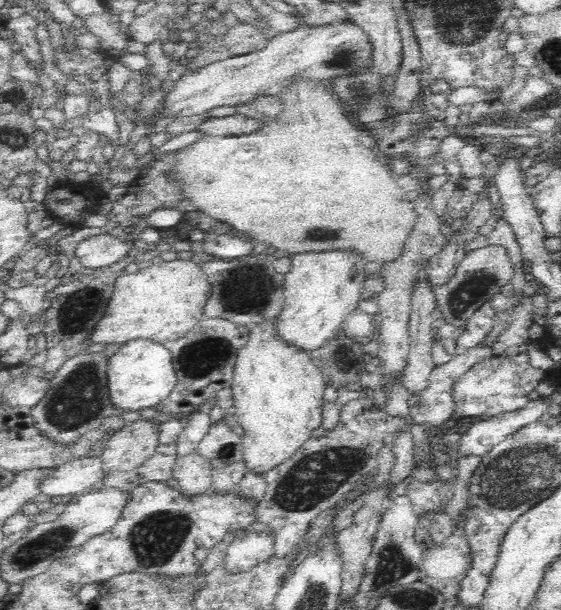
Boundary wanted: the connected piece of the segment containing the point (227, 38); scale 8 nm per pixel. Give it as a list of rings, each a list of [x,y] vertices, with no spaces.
[[[237,23],[229,27],[229,33],[223,35],[223,45],[229,50],[231,57],[259,51],[267,44],[268,41],[261,35],[261,31],[249,23]]]

